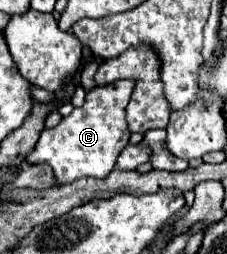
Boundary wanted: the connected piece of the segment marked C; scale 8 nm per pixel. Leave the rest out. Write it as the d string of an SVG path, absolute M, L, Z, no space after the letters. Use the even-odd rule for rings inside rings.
M116 80L106 86L96 86L86 94L86 102L74 108L56 128L44 128L34 150L28 154L28 164L50 164L54 178L60 184L70 184L78 178L108 176L116 164L116 156L128 146L128 124L124 108L134 90L134 80Z

